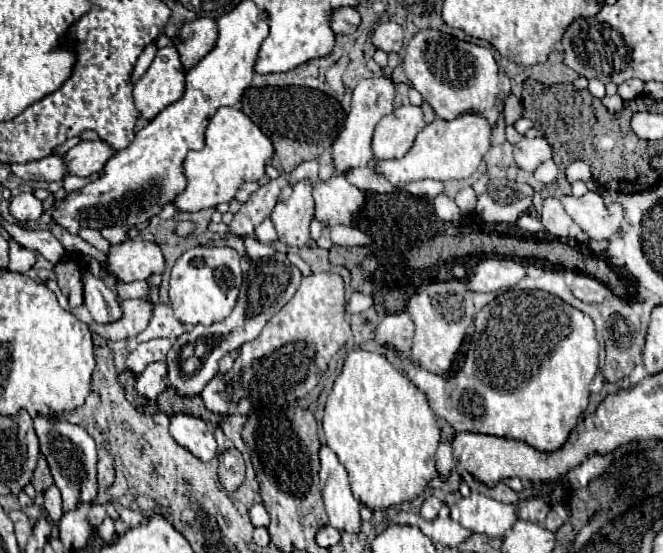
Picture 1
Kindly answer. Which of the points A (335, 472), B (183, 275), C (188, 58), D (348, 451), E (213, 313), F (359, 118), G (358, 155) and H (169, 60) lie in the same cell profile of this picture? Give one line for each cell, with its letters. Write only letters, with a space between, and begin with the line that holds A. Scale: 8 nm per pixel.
A
B E
C
D
F G
H

